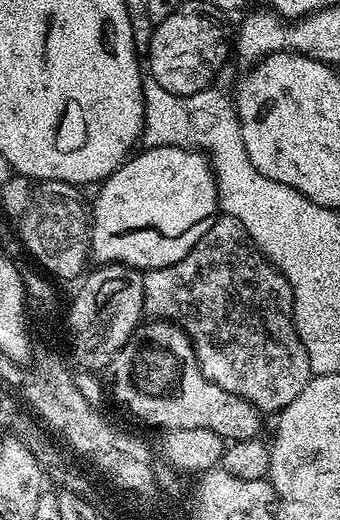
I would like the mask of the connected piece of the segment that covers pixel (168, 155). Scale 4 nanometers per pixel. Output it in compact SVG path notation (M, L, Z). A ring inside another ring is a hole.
M160 145L130 156L110 177L100 182L97 198L91 201L91 228L89 251L92 260L101 265L129 265L133 269L148 271L179 263L183 255L207 235L210 222L218 216L217 176L208 157L190 148Z

